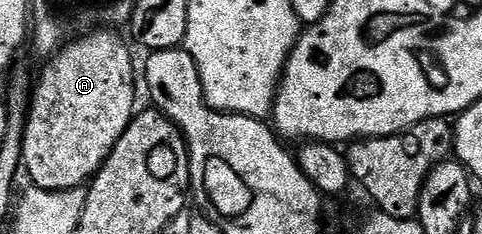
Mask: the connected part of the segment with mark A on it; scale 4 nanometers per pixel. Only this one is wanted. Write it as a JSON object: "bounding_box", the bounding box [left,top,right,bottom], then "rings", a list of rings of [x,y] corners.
{"bounding_box":[23,29,135,191],"rings":[[[109,29],[83,35],[66,43],[56,55],[48,60],[41,80],[36,80],[31,91],[29,113],[25,116],[23,137],[23,171],[29,174],[29,183],[45,191],[66,191],[72,187],[88,184],[101,170],[107,157],[115,149],[119,137],[127,129],[134,116],[135,77],[134,54],[129,53],[130,44],[120,39],[120,34]]]}

